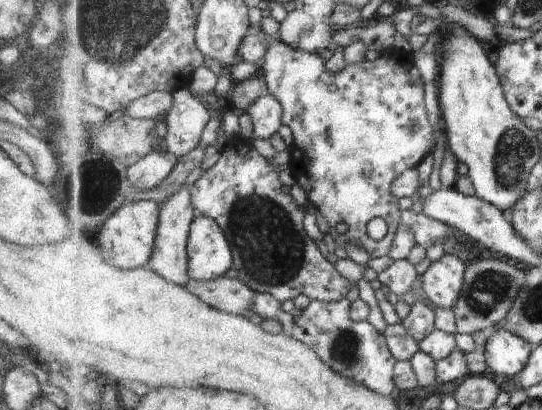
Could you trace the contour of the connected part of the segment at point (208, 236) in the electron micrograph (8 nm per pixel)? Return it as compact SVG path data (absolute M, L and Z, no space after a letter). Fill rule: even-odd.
M200 214L193 223L189 258L189 272L197 280L217 280L234 268L232 244L215 218Z

